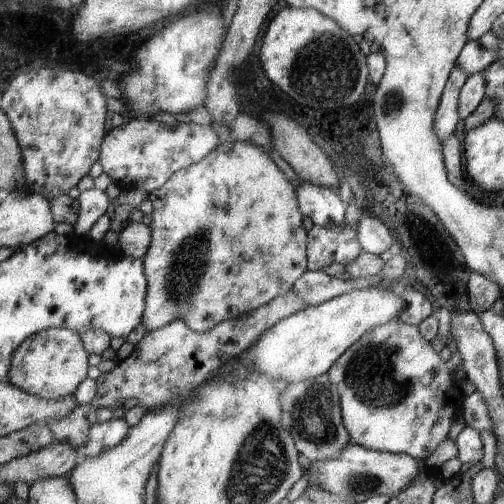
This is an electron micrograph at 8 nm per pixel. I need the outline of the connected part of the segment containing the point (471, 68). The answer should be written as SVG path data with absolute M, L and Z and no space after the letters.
M491 30L488 31L482 38L466 44L457 64L468 76L481 73L498 58L497 48L500 41Z

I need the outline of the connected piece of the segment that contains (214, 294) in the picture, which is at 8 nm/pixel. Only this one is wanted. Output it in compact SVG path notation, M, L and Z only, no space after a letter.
M240 141L222 143L198 163L176 171L160 188L149 193L148 198L153 204L153 211L151 213L152 222L149 225L151 246L142 258L147 291L141 324L146 332L161 329L173 320L183 320L197 333L205 333L218 323L252 313L266 303L270 303L277 296L292 290L294 282L306 272L306 230L292 228L292 226L302 226L303 214L298 212L298 196L294 194L294 186L284 178L284 172L272 162L270 156L259 145Z

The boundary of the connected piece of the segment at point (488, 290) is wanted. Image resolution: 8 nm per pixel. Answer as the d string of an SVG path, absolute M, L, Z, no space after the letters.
M473 272L467 282L467 293L471 310L477 311L478 315L492 308L492 304L501 298L502 289L491 278Z

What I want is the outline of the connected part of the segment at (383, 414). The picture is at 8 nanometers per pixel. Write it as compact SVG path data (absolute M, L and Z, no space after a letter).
M399 319L364 334L327 373L331 383L336 384L352 444L407 454L419 462L424 462L446 439L466 397L452 382L446 362L434 352L419 328Z

